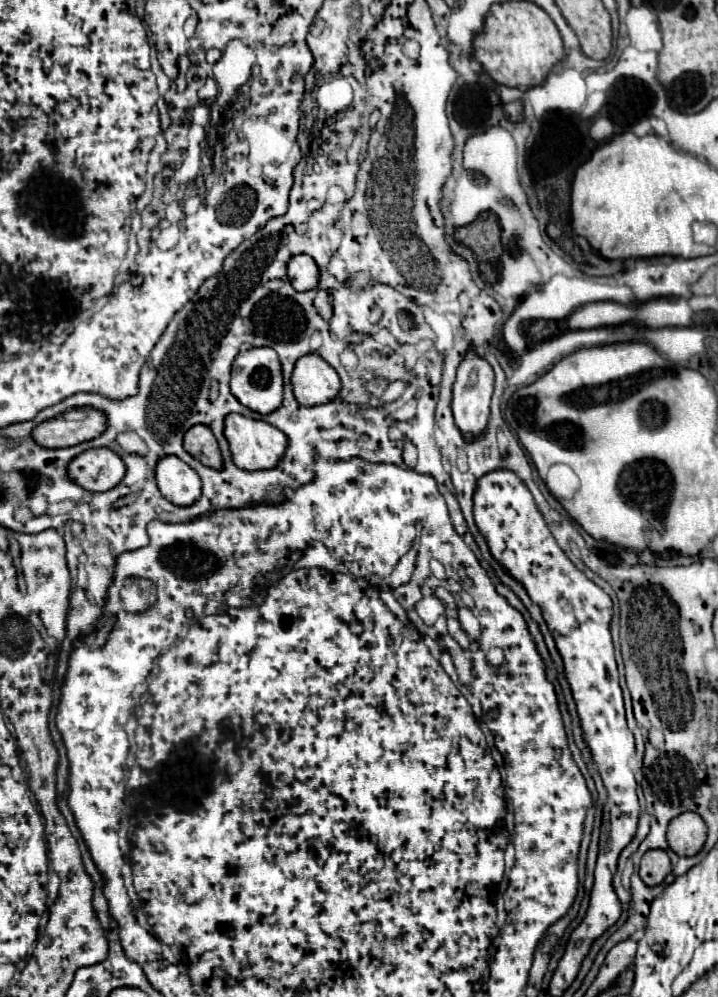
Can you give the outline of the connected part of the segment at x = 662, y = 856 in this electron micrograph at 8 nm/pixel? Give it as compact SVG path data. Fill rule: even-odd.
M647 850L641 858L639 876L647 886L657 886L671 872L671 862L665 850Z

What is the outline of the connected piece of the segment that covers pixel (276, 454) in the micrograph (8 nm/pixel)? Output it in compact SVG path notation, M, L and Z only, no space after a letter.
M229 414L225 418L225 436L229 440L229 448L233 454L233 462L249 472L255 470L271 470L279 464L279 460L283 458L285 450L287 450L287 436L277 430L275 426L263 422L263 420L253 420L253 418L245 418L241 414Z

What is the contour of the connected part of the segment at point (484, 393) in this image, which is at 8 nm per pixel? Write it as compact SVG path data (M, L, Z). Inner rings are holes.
M469 348L463 362L457 368L457 380L453 384L453 416L457 426L463 430L465 438L477 438L487 428L493 382L495 382L495 374L491 364L485 358L481 358L473 348Z

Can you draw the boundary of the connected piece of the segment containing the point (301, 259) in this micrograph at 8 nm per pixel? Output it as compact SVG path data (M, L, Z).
M307 254L293 256L287 266L289 266L289 272L287 272L289 280L297 292L313 290L319 284L319 266L311 256Z

